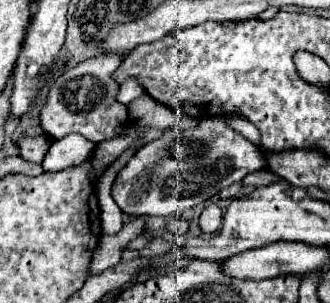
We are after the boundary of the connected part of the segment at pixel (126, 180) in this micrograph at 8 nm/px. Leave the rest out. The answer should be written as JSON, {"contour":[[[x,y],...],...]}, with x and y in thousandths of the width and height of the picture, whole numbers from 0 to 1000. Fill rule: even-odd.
{"contour":[[[618,389],[588,422],[503,429],[485,455],[442,469],[430,488],[418,488],[388,541],[358,568],[339,614],[339,653],[382,713],[515,713],[612,673],[618,660],[655,647],[673,620],[691,620],[697,607],[727,601],[739,581],[794,561],[794,548],[800,535],[788,495],[709,422],[697,422],[685,396]]]}

